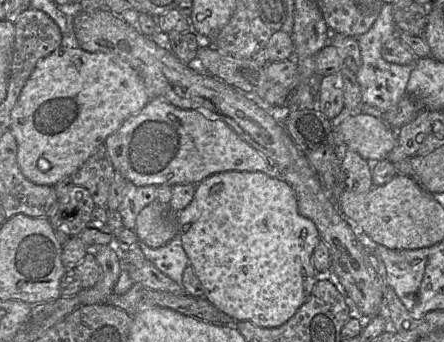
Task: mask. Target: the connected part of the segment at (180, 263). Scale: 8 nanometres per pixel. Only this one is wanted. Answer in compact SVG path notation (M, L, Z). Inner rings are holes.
M177 234L160 248L151 248L143 242L140 242L140 248L147 260L166 276L182 284L183 272L189 265L189 258L182 246L181 234Z

